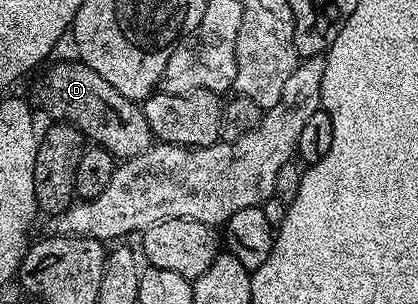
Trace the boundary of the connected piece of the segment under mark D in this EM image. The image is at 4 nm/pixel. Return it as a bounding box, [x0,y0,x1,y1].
[35,60,153,160]

